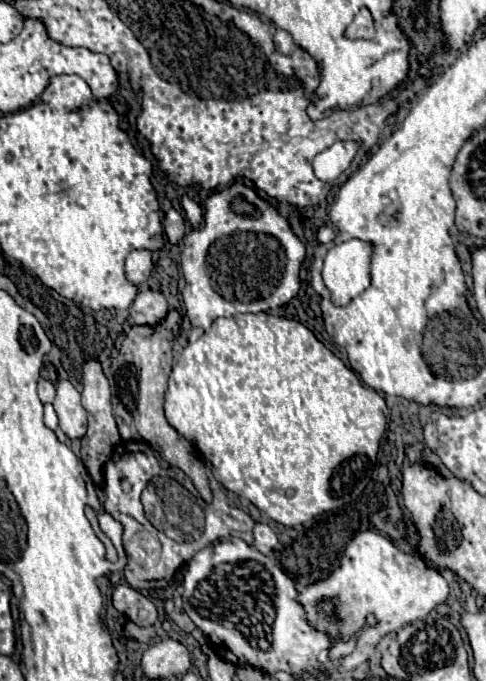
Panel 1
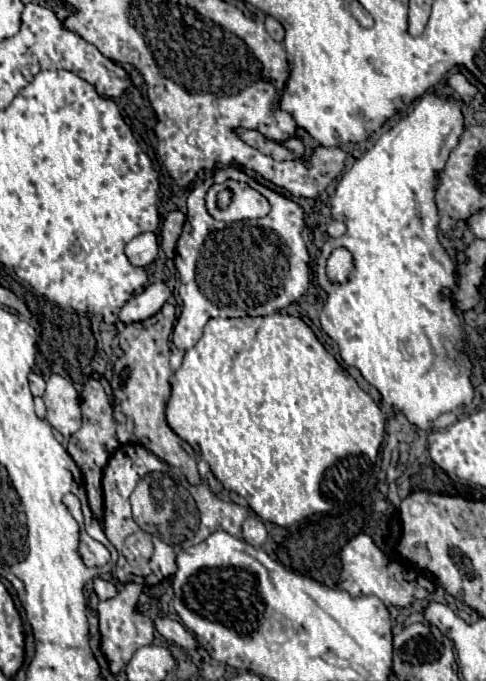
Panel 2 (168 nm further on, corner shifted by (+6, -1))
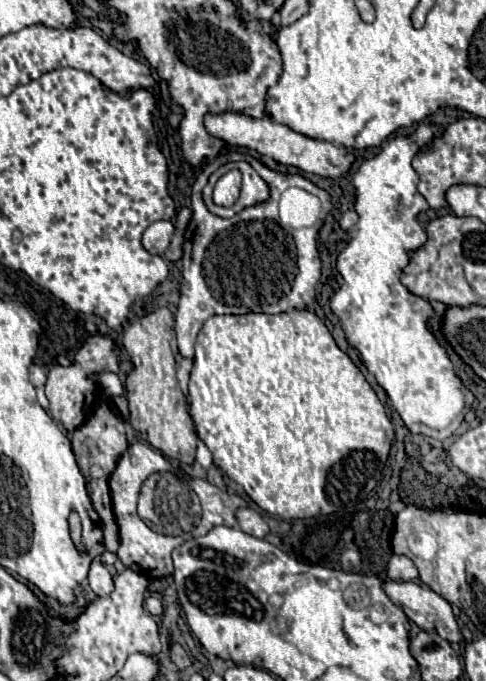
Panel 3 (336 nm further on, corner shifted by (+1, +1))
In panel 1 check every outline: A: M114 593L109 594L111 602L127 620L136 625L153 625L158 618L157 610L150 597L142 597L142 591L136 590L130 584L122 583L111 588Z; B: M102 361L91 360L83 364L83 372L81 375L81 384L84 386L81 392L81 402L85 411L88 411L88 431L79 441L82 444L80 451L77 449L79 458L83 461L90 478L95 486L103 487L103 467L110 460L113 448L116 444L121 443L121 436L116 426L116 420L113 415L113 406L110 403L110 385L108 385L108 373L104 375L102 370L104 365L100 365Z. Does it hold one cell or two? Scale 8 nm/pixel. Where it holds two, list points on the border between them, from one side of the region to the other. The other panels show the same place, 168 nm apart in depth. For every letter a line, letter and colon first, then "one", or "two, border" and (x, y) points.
A: one
B: one

